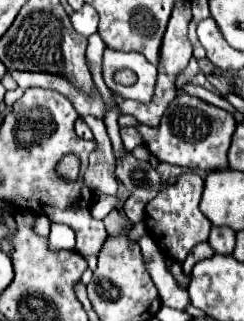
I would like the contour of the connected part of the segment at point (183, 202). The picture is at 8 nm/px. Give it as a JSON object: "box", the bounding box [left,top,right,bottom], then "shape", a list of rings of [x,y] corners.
{"box":[147,172,211,262],"shape":[[[187,172],[181,174],[175,184],[169,184],[147,204],[147,220],[151,224],[149,228],[151,228],[153,242],[159,246],[159,250],[165,256],[177,262],[183,262],[195,244],[205,242],[209,238],[211,222],[199,210],[201,192],[203,192],[203,180],[197,174]]]}

